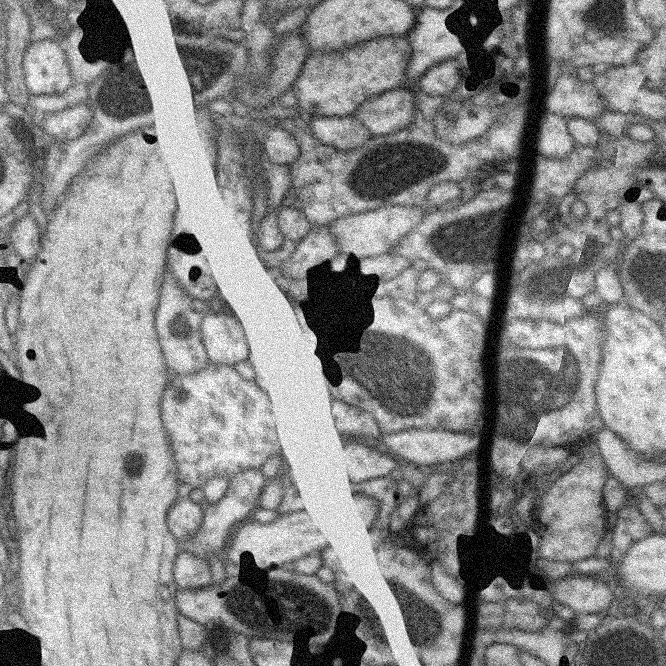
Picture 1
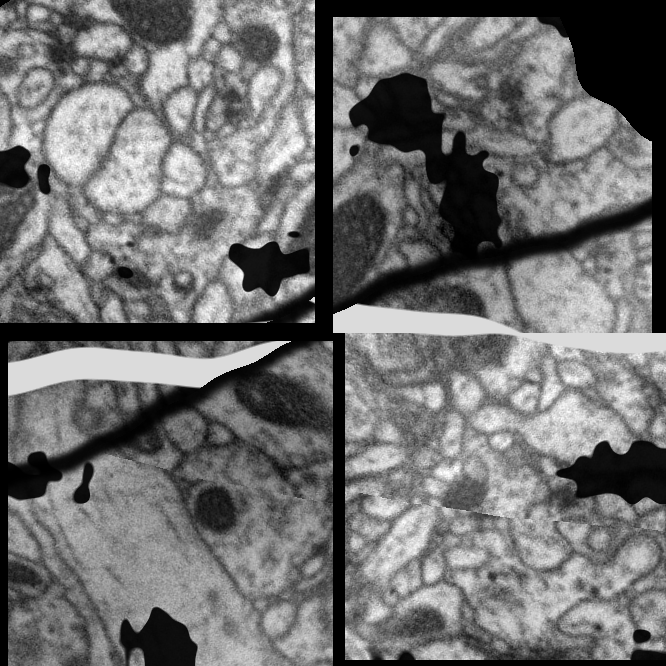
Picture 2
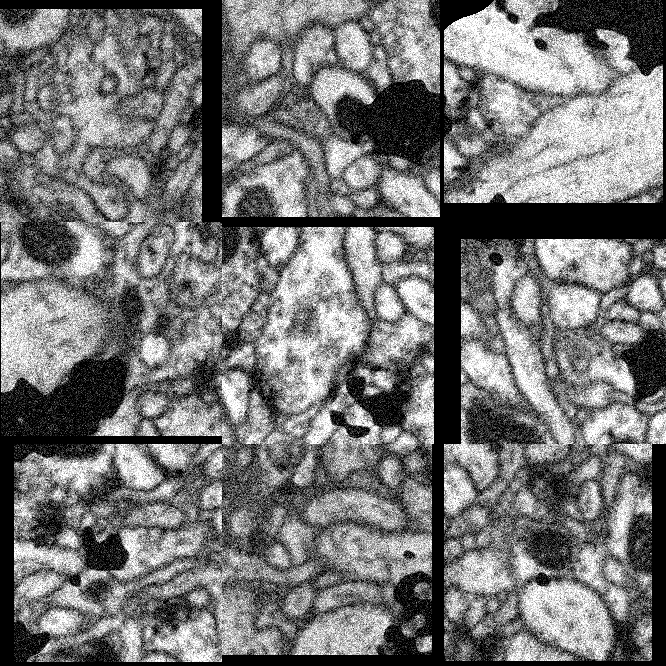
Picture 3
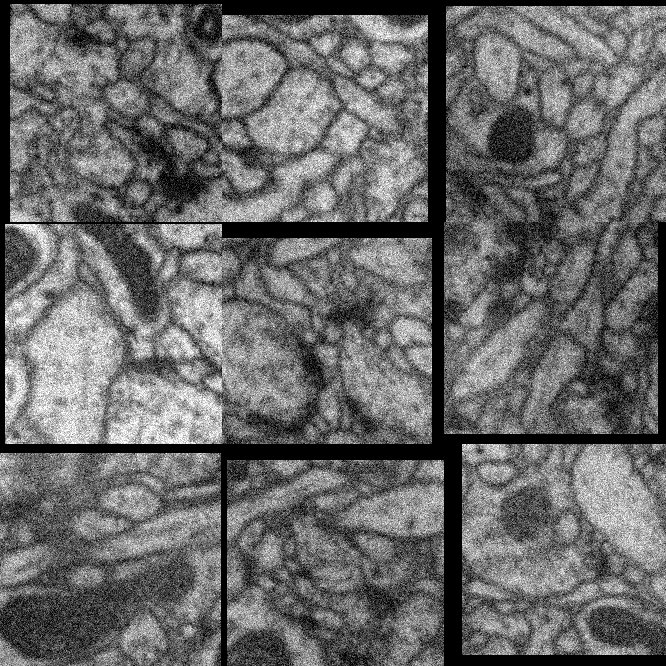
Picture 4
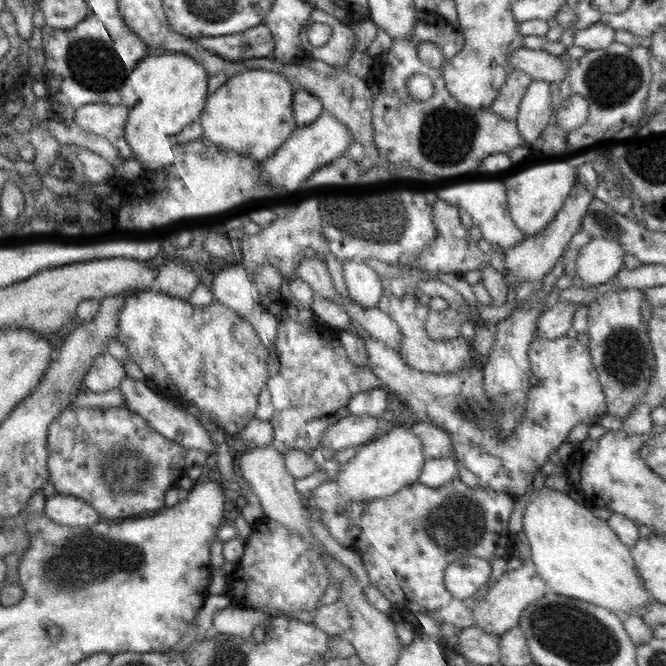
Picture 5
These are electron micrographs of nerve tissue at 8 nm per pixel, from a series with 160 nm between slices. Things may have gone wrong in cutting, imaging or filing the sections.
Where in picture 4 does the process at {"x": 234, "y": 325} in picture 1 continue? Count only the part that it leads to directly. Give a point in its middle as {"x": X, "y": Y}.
{"x": 180, "y": 346}

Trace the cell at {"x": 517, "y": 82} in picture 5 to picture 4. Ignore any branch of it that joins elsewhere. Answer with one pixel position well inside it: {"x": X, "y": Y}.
{"x": 587, "y": 115}

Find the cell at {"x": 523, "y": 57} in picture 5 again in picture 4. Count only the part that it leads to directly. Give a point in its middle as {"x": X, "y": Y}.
{"x": 527, "y": 36}

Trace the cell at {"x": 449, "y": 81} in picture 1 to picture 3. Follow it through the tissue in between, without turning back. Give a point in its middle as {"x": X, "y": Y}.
{"x": 644, "y": 293}

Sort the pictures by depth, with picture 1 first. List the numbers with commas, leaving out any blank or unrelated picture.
1, 2, 3, 4, 5

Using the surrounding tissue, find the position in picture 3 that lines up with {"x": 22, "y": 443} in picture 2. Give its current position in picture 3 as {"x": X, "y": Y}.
{"x": 136, "y": 279}

